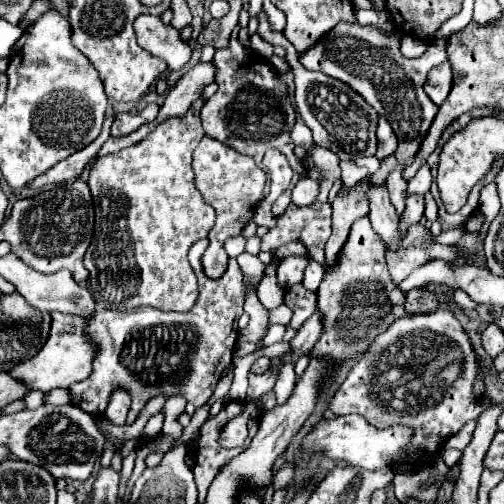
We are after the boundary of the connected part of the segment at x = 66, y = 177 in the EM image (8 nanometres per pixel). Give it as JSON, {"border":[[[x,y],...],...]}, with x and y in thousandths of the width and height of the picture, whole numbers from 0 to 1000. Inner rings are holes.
{"border":[[[224,230],[208,234],[208,246],[204,246],[204,258],[196,266],[192,278],[185,278],[173,294],[141,306],[133,317],[121,317],[117,325],[109,325],[105,333],[97,333],[93,341],[85,341],[81,349],[73,349],[62,365],[54,365],[58,373],[85,373],[85,369],[97,369],[97,365],[113,365],[113,361],[137,361],[141,353],[157,353],[157,345],[165,341],[169,325],[192,306],[192,298],[200,294],[200,286],[216,274],[216,254],[220,254],[220,242],[224,242]]]}

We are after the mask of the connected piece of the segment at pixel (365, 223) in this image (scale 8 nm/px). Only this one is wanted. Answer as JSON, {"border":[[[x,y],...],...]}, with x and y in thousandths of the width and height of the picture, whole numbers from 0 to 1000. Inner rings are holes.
{"border":[[[732,429],[712,433],[692,460],[681,500],[673,500],[673,524],[645,532],[641,560],[629,575],[629,619],[641,627],[641,667],[621,687],[613,710],[625,714],[712,714],[736,687],[736,675],[792,635],[800,615],[804,583],[776,563],[764,488],[748,460],[736,452]]]}

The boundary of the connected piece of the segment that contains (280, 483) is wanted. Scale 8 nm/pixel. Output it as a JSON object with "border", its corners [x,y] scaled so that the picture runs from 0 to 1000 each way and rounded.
{"border":[[[565,925],[546,940],[542,964],[546,964],[546,972],[554,972],[554,968],[569,968],[577,956],[581,956],[581,933],[577,933],[577,925]]]}

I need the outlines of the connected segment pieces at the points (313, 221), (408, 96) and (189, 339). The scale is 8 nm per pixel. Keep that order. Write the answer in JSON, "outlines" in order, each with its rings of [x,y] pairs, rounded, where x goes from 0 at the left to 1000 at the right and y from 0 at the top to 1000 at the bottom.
{"outlines":[[[[629,286],[617,290],[617,310],[621,310],[621,321],[625,321],[625,333],[633,337],[637,345],[637,357],[633,357],[633,389],[629,397],[617,405],[617,409],[605,409],[605,413],[593,413],[593,409],[573,409],[565,417],[565,425],[558,425],[550,433],[550,444],[518,472],[518,496],[530,496],[530,500],[542,500],[550,496],[554,488],[562,484],[573,484],[581,476],[593,476],[605,484],[609,500],[613,500],[613,512],[633,520],[637,528],[645,528],[645,480],[649,472],[657,468],[657,405],[653,405],[653,377],[657,377],[657,341],[665,341],[669,329],[653,333],[645,329],[645,321],[673,321],[673,313],[665,310],[665,302],[649,298],[649,294],[637,294]]],[[[673,44],[641,79],[621,87],[613,103],[593,107],[593,123],[609,139],[633,139],[657,155],[669,155],[685,167],[692,167],[708,187],[716,187],[752,230],[760,230],[776,254],[784,258],[792,274],[792,294],[784,298],[784,310],[792,317],[792,329],[780,333],[780,341],[768,353],[768,377],[776,389],[776,405],[784,409],[788,425],[800,425],[804,413],[804,389],[808,389],[808,361],[796,349],[796,337],[815,325],[823,302],[831,298],[831,286],[839,270],[847,266],[847,254],[855,250],[867,210],[851,198],[851,190],[839,183],[839,163],[847,143],[859,131],[871,131],[887,119],[887,75],[871,75],[851,83],[843,107],[835,115],[812,119],[792,107],[792,75],[748,56],[748,52],[716,52],[708,44]]],[[[391,476],[375,492],[375,520],[395,556],[395,595],[379,619],[260,611],[192,615],[185,623],[173,659],[185,679],[192,679],[196,702],[185,718],[181,746],[137,770],[149,806],[188,829],[206,819],[228,770],[252,770],[252,778],[260,778],[252,841],[264,841],[280,810],[308,786],[363,786],[371,798],[383,798],[387,810],[415,794],[442,734],[462,718],[462,690],[474,671],[470,635],[482,623],[486,563],[466,512],[454,512],[454,528],[438,552],[411,552],[399,532],[399,504],[407,484],[411,480]]]]}

